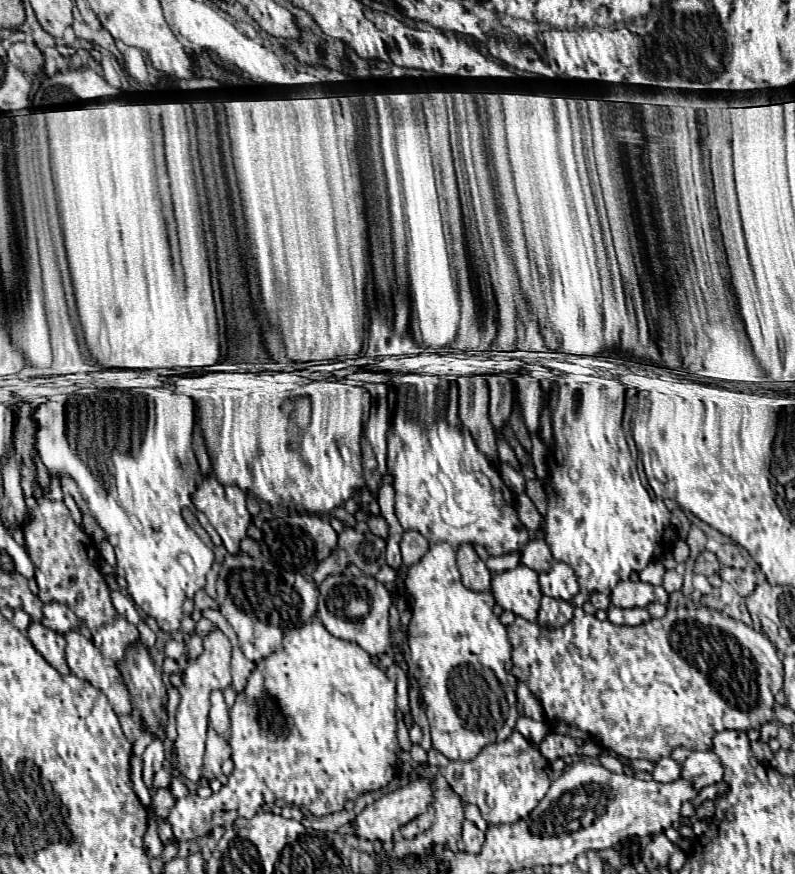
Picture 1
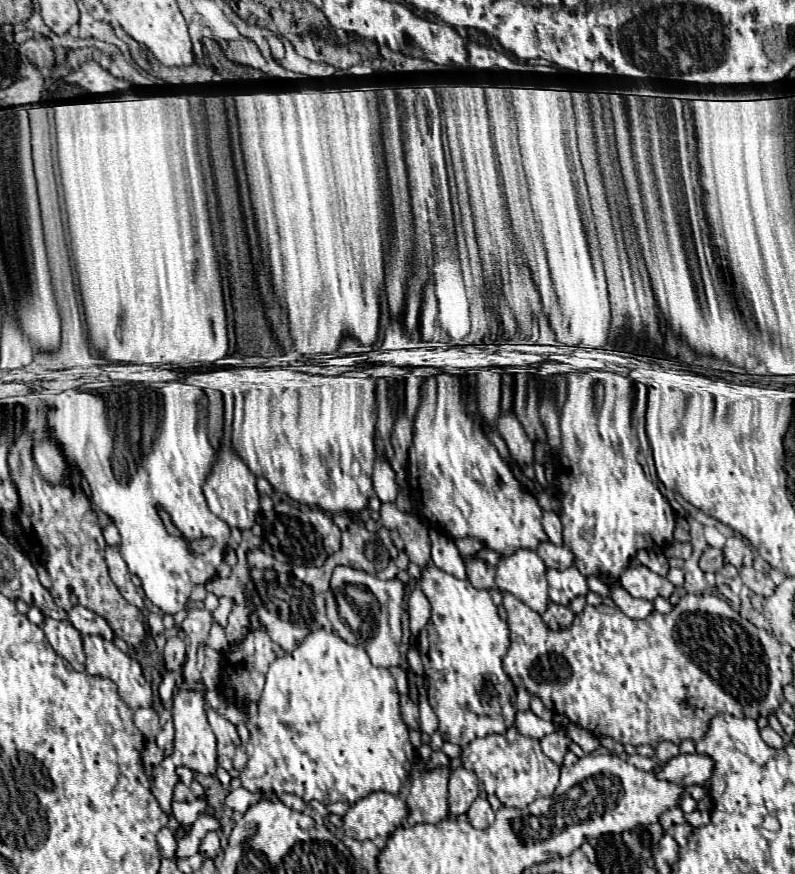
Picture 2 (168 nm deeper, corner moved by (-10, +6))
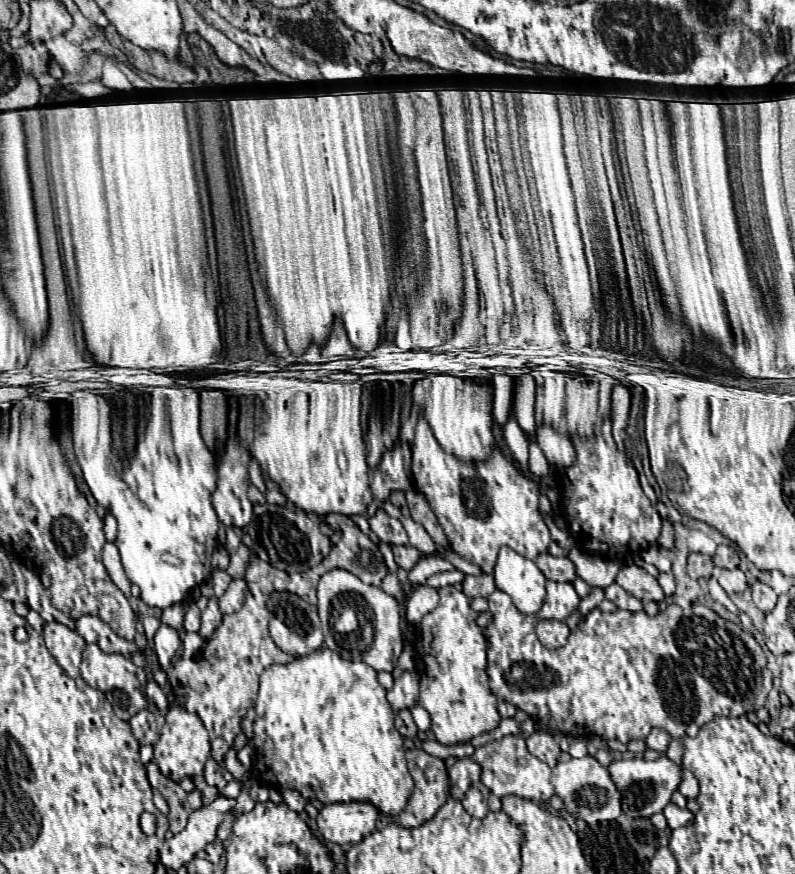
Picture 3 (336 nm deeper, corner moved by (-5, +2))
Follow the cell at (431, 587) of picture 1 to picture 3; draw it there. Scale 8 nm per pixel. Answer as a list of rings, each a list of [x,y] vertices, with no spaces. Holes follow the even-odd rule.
[[[442,587],[440,589],[440,605],[434,611],[426,614],[419,626],[420,636],[415,645],[417,651],[422,652],[422,657],[420,657],[422,671],[417,672],[420,678],[419,704],[430,713],[432,731],[442,745],[470,741],[486,731],[492,731],[500,723],[500,715],[496,709],[498,699],[492,695],[492,691],[488,687],[488,675],[486,675],[488,641],[486,641],[482,627],[478,627],[474,623],[474,619],[476,619],[476,613],[470,609],[468,597],[462,591],[456,591],[454,587]]]

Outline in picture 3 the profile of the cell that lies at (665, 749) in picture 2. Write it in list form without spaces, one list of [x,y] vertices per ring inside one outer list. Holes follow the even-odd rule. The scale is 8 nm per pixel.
[[[652,729],[650,731],[650,735],[646,737],[646,745],[648,745],[648,749],[654,749],[654,751],[660,751],[660,753],[664,753],[666,751],[666,747],[668,747],[668,743],[670,743],[670,735],[664,731],[664,729]]]

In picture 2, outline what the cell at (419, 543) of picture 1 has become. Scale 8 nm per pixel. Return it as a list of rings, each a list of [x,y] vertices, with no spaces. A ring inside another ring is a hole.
[[[381,503],[380,523],[389,529],[397,529],[403,543],[405,553],[409,555],[409,561],[417,563],[419,567],[427,565],[431,561],[431,539],[429,539],[429,527],[417,519],[411,513],[399,511],[395,503]]]

